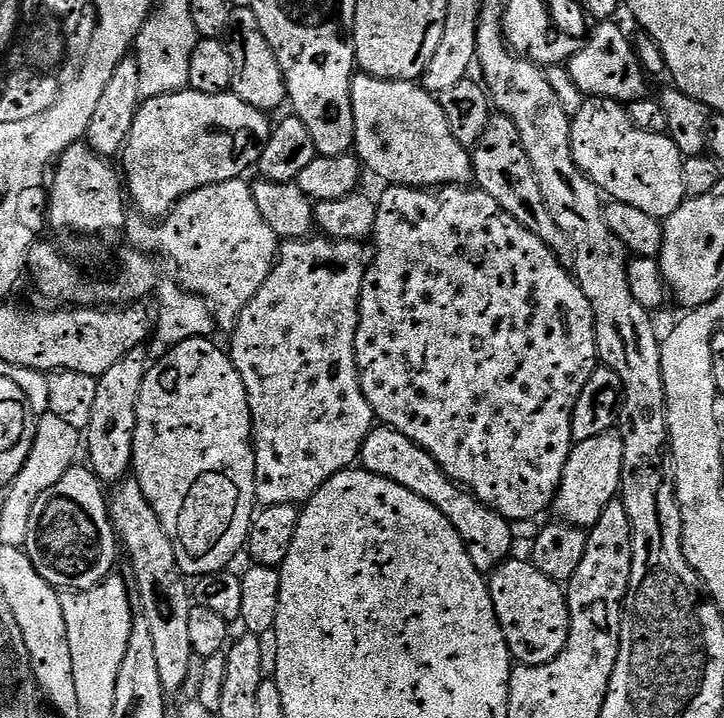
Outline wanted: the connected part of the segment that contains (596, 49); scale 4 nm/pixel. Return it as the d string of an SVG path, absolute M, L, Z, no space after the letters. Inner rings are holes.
M600 22L595 27L592 37L581 43L580 49L566 65L570 78L574 78L574 86L578 86L585 97L601 96L604 100L617 100L625 106L633 104L635 100L645 99L649 95L650 80L629 34L627 36L616 22Z

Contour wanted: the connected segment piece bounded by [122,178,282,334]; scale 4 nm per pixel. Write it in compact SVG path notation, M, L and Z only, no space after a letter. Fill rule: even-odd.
M227 180L194 190L156 223L139 214L129 215L122 229L132 239L131 247L161 252L176 267L179 283L212 305L217 329L224 334L234 331L250 298L262 290L282 243L259 213L252 184L246 181Z

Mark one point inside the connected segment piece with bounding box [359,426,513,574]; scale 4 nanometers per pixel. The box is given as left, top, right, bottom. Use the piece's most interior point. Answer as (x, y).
(388, 453)

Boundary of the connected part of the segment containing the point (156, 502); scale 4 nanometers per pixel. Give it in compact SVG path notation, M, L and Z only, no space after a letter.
M201 338L199 340L187 340L181 344L176 344L172 348L169 348L167 352L163 353L159 357L160 360L156 365L154 363L147 369L144 381L142 382L141 393L137 396L137 424L134 426L133 436L133 456L131 471L134 473L134 479L140 483L142 488L142 494L146 498L146 502L150 502L150 506L154 510L154 514L158 514L158 518L162 522L162 526L166 530L166 534L170 538L170 542L174 542L174 554L176 555L176 561L178 566L184 571L185 577L195 578L198 576L205 576L206 574L214 574L215 572L225 571L229 567L228 564L232 559L235 558L239 552L248 543L248 531L252 525L252 518L254 515L254 509L257 507L256 502L256 452L252 448L252 415L250 414L250 402L246 398L246 386L242 382L242 378L238 374L238 370L234 366L231 355L227 351L224 352L215 344L215 339L212 338Z

